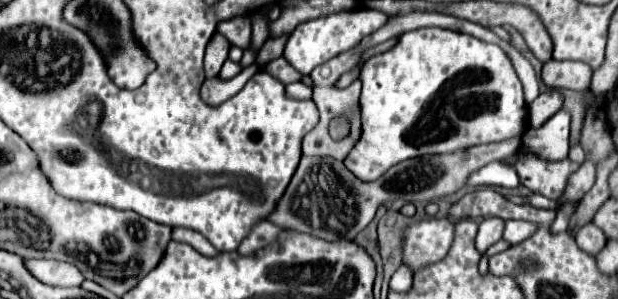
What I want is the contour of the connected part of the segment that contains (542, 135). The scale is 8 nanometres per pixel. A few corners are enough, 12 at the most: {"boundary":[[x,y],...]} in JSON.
{"boundary":[[569,110],[559,122],[523,134],[523,146],[545,160],[569,154]]}

